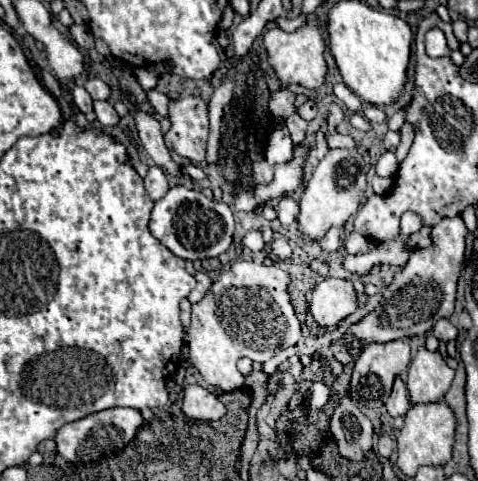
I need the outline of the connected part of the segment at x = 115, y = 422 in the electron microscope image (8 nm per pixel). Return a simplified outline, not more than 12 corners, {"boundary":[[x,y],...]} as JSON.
{"boundary":[[112,407],[56,431],[56,453],[92,463],[124,449],[140,411]]}

